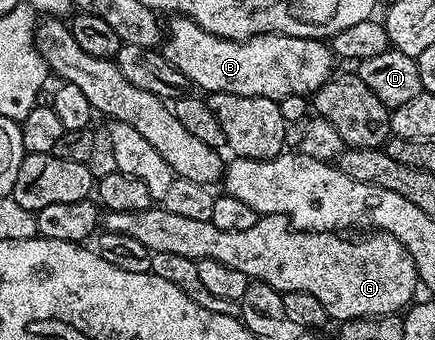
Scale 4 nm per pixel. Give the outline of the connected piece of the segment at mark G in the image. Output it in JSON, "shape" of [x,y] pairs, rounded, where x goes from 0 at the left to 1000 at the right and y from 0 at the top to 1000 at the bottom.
{"shape":[[[352,609],[336,621],[241,624],[234,662],[251,685],[297,694],[317,703],[326,726],[354,744],[382,750],[428,750],[428,762],[453,771],[464,762],[494,762],[499,774],[520,774],[520,785],[538,785],[570,815],[572,829],[600,826],[630,844],[644,862],[667,856],[703,856],[703,868],[722,868],[740,903],[749,903],[756,935],[766,947],[811,944],[825,932],[876,932],[890,921],[917,924],[949,894],[961,818],[952,762],[906,703],[906,691],[871,679],[828,691],[821,709],[807,709],[807,694],[782,685],[692,685],[671,671],[648,632],[591,635],[584,668],[566,679],[510,679],[492,668],[487,650],[464,644],[428,644],[418,632],[400,632],[372,609]]]}

